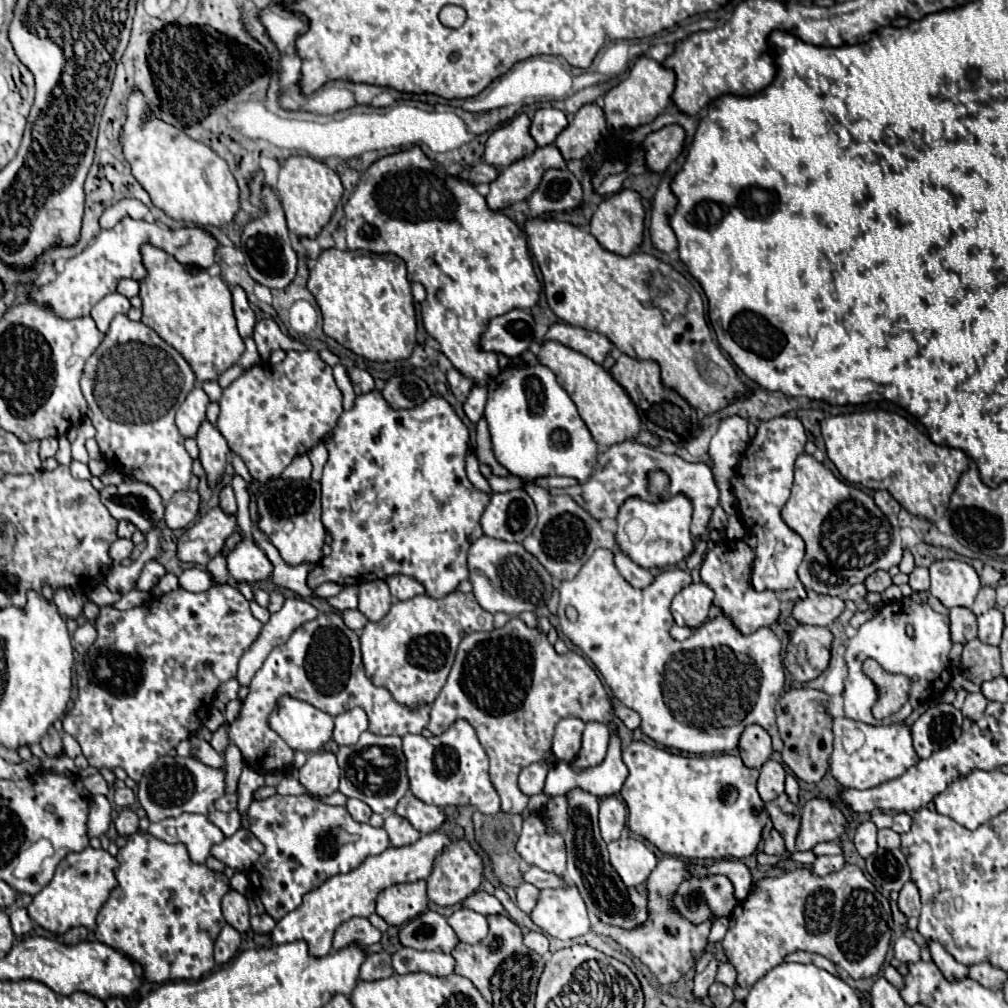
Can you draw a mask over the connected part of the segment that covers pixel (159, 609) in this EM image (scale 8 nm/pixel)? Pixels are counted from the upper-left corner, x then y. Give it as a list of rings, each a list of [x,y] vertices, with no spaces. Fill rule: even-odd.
[[[231,584],[211,586],[197,594],[177,588],[131,610],[101,608],[95,624],[97,640],[75,668],[79,696],[63,720],[63,730],[79,742],[89,766],[97,770],[123,768],[129,778],[139,782],[151,764],[173,750],[183,738],[191,738],[207,720],[215,690],[219,684],[235,678],[239,658],[257,640],[261,626],[249,612],[249,600]]]

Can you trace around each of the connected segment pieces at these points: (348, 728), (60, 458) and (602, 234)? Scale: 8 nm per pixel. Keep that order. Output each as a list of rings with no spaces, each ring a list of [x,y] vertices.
[[[361,708],[347,710],[345,714],[335,716],[335,730],[333,730],[333,740],[339,746],[351,746],[359,740],[361,732],[365,732],[369,726],[367,714]]]
[[[59,438],[59,450],[57,450],[55,458],[59,464],[65,464],[65,466],[71,462],[71,446],[69,446],[67,438]]]
[[[621,190],[613,196],[607,196],[597,206],[589,222],[589,232],[597,238],[597,242],[605,250],[619,254],[619,256],[629,256],[643,240],[643,218],[645,218],[645,210],[641,204],[641,196],[633,190]]]

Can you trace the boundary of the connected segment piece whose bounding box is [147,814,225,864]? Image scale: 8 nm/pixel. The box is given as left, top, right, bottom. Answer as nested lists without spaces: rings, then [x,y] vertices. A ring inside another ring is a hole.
[[[181,814],[177,818],[165,818],[151,824],[147,832],[167,844],[183,842],[191,860],[197,864],[203,864],[211,846],[225,838],[221,830],[217,830],[217,826],[213,826],[203,814]]]

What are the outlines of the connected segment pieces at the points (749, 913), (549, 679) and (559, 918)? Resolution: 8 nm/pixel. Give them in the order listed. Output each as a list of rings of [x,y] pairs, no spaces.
[[[845,864],[839,872],[827,876],[817,876],[809,868],[797,868],[781,876],[765,876],[751,884],[749,896],[739,902],[729,916],[729,928],[721,946],[729,964],[737,970],[737,984],[741,988],[751,988],[763,974],[781,964],[787,954],[799,950],[821,954],[835,966],[843,968],[851,978],[859,980],[879,974],[891,942],[889,920],[891,910],[887,898],[881,896],[881,892],[865,878],[859,866]]]
[[[511,618],[503,628],[469,634],[461,640],[449,678],[437,700],[431,704],[431,718],[427,728],[437,736],[445,732],[457,718],[465,718],[477,730],[479,742],[489,756],[489,776],[501,798],[501,810],[509,814],[521,814],[527,806],[527,800],[519,800],[517,776],[523,766],[547,760],[551,754],[555,724],[567,716],[577,716],[583,722],[611,722],[611,702],[601,680],[583,656],[573,650],[559,656],[549,644],[547,636],[543,636],[537,628],[527,628],[523,620]]]
[[[577,886],[541,890],[537,908],[531,920],[549,936],[559,940],[573,940],[589,932],[589,916]]]

